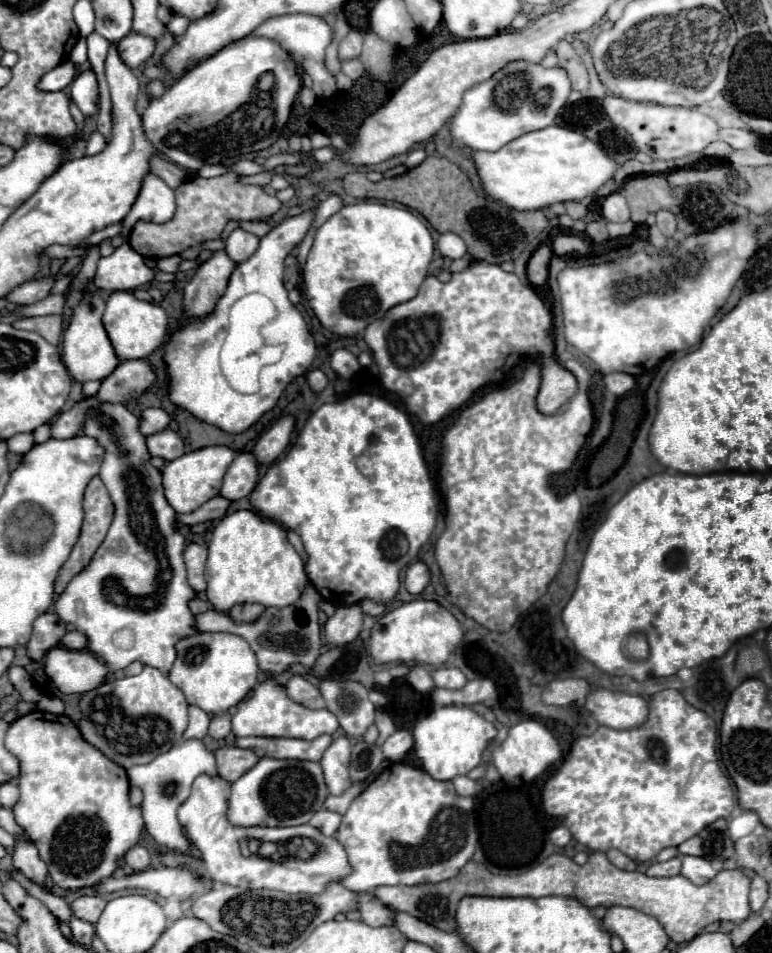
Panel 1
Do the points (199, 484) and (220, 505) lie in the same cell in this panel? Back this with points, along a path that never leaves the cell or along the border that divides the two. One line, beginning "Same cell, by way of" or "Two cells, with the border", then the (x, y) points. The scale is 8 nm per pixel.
Two cells, with the border (177, 513), (189, 514), (194, 512), (202, 504), (219, 495)

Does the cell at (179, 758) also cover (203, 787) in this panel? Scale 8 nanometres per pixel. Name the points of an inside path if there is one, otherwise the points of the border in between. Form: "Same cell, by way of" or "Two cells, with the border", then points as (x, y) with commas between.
Two cells, with the border (193, 847), (193, 844), (186, 836), (184, 827), (178, 820), (177, 813), (179, 807), (190, 797), (192, 784), (198, 776), (216, 777), (218, 775)

